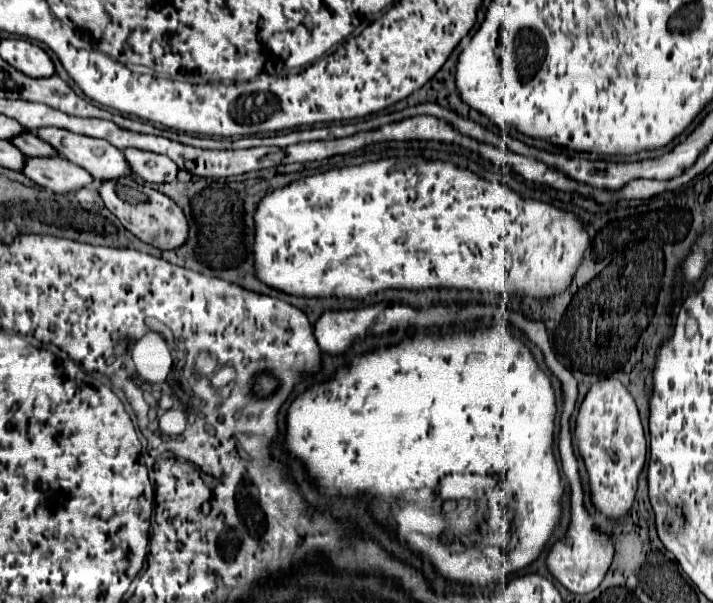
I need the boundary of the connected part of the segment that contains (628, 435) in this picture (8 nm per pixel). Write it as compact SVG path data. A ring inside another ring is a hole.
M608 376L590 386L576 416L574 436L586 466L594 508L606 518L622 518L632 508L638 476L646 464L646 440L634 398L620 380Z

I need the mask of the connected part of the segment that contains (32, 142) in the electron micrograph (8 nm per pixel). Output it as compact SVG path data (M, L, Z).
M32 132L20 134L20 138L12 138L12 144L16 144L16 148L24 156L56 156L56 150L52 146L48 146L46 142L42 142Z

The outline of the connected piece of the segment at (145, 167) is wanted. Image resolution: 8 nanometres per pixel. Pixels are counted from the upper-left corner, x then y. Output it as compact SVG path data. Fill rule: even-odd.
M126 148L122 152L124 152L124 158L128 158L132 172L146 182L170 182L176 178L178 168L166 156L138 150L138 148Z

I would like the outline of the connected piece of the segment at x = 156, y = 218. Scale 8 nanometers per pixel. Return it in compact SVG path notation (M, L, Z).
M116 178L116 182L98 182L98 194L106 208L122 222L126 230L138 236L142 242L162 250L178 248L186 242L188 222L182 210L164 194L138 184L134 178Z

